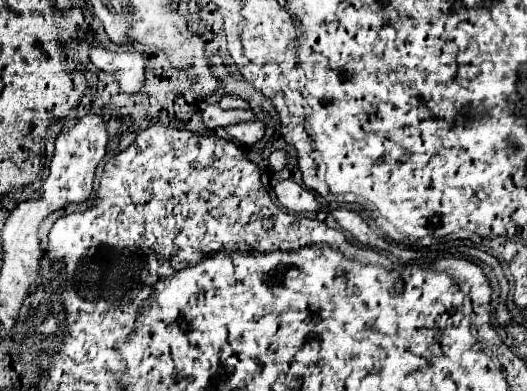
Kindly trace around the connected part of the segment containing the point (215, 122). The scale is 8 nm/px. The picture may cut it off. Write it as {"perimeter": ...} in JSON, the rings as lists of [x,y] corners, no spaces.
{"perimeter":[[[207,104],[201,116],[207,132],[215,132],[217,128],[237,124],[241,122],[241,118],[257,118],[253,110],[223,110],[219,104]]]}

